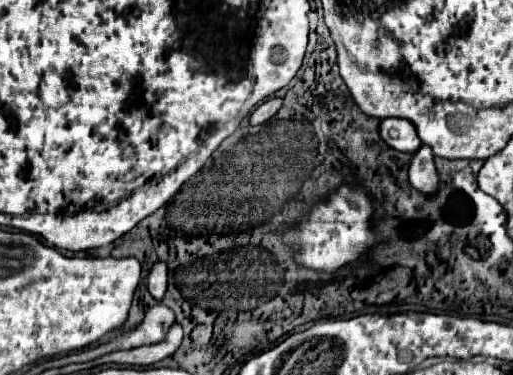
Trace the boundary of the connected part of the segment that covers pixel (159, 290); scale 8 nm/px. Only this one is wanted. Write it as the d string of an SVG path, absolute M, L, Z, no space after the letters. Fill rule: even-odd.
M158 261L158 263L154 263L154 267L148 275L148 291L156 301L162 301L162 297L166 293L166 285L168 285L168 269L166 269L166 263Z

